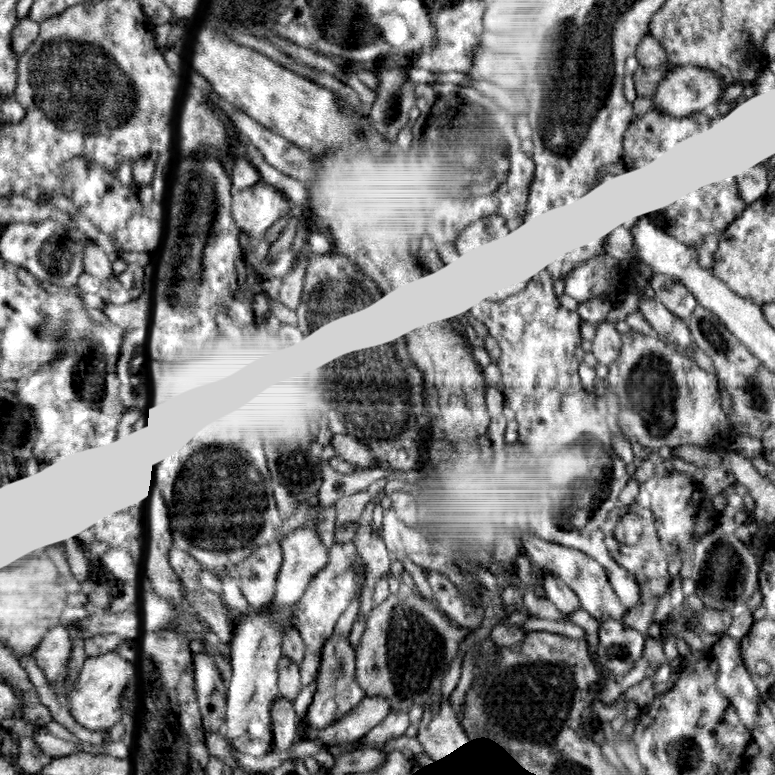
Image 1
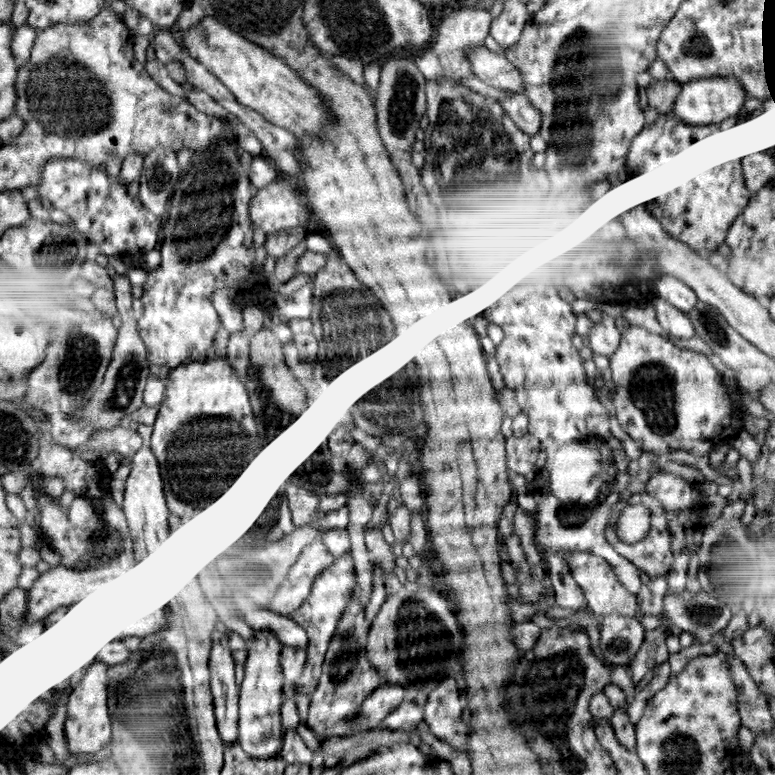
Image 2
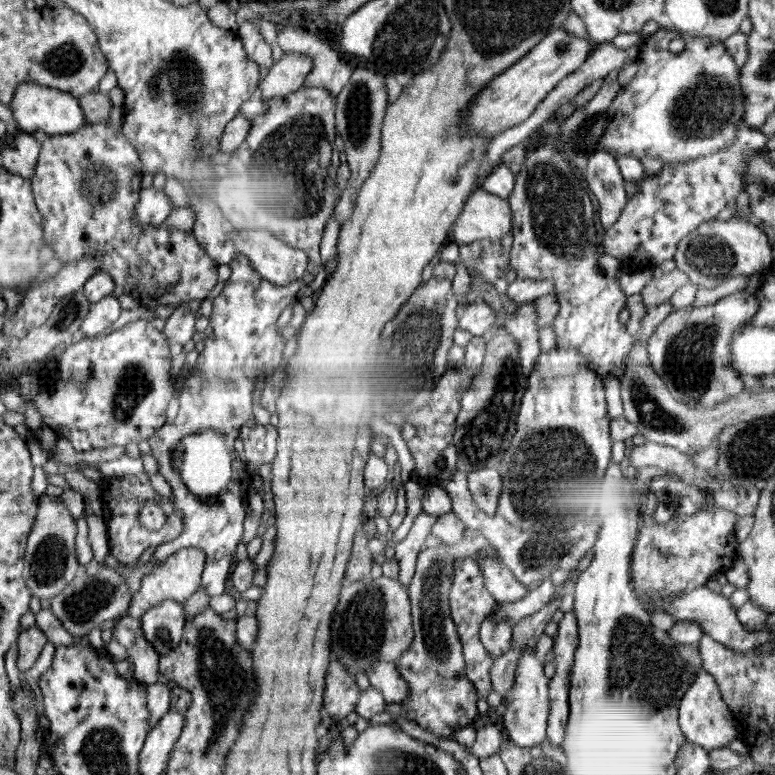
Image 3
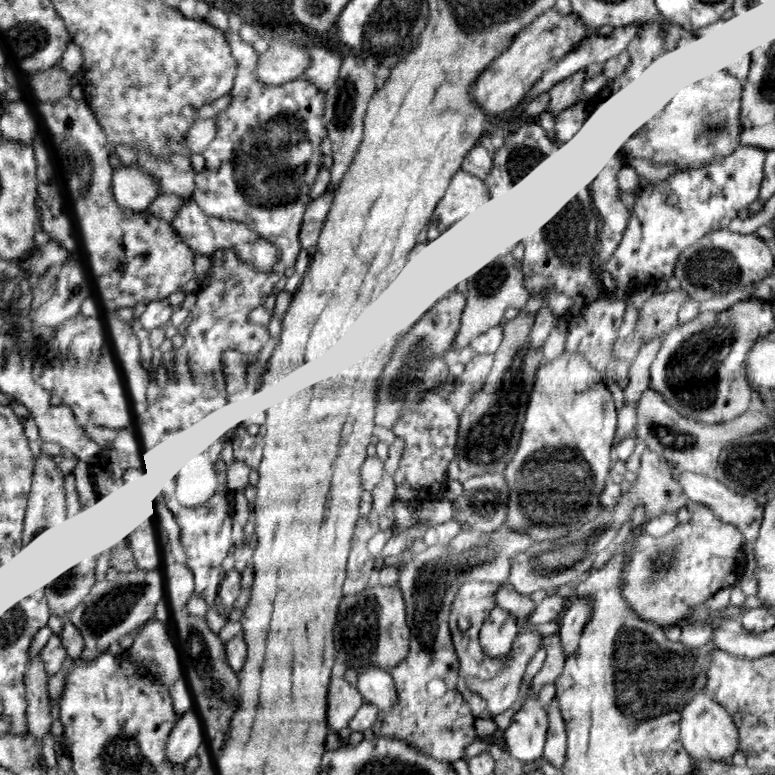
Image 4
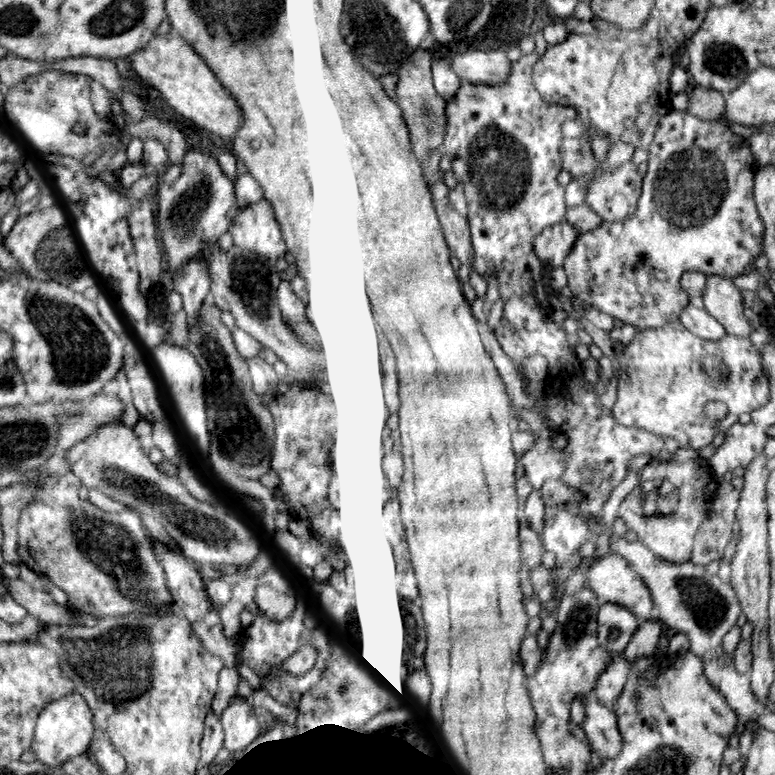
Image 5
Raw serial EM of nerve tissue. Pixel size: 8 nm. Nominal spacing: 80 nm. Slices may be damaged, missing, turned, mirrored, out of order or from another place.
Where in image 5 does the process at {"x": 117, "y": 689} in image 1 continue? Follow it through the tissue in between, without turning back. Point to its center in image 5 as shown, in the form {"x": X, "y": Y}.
{"x": 66, "y": 729}

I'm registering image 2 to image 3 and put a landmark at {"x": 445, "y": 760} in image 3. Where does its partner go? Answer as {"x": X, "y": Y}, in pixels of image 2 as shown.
{"x": 339, "y": 774}

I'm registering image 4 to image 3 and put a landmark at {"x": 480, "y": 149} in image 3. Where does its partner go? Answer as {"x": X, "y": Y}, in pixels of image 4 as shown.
{"x": 463, "y": 134}

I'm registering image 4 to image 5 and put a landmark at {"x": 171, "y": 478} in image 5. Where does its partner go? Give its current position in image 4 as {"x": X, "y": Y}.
{"x": 602, "y": 503}

